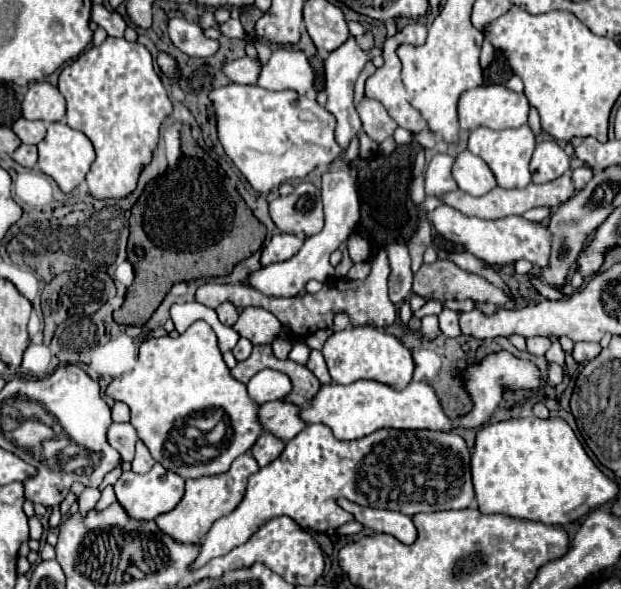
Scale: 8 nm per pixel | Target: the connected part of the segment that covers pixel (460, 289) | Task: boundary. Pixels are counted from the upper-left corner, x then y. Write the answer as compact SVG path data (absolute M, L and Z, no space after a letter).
M435 261L435 263L423 263L413 279L413 293L423 299L435 299L435 301L463 301L473 299L475 303L491 303L491 305L505 305L507 301L519 301L519 297L507 295L503 289L491 285L485 277L479 277L477 273L467 273L465 269L459 269L453 261Z

